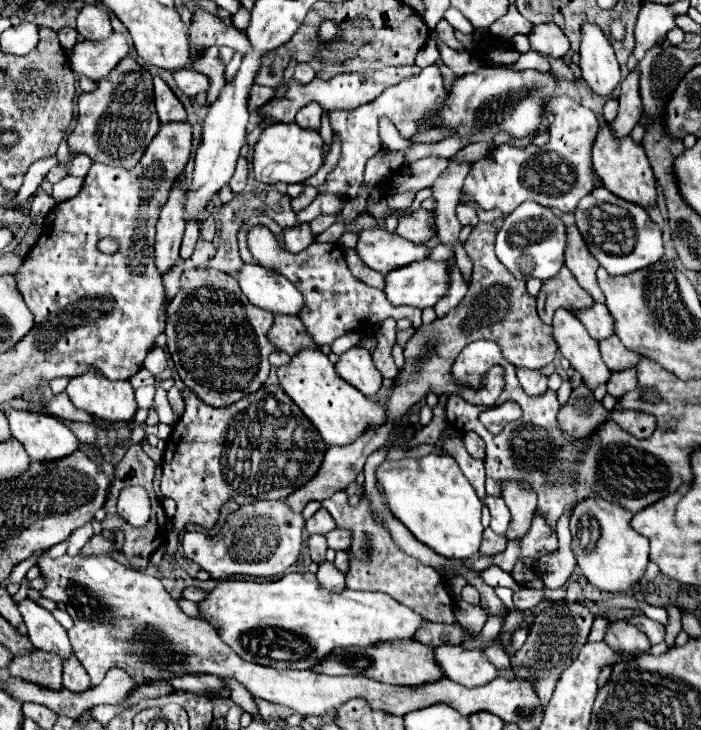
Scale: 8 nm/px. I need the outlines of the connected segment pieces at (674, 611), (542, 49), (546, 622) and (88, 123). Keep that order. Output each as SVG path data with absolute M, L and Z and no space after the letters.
M665 604L665 610L667 610L667 624L665 624L665 642L669 646L675 646L675 636L681 632L681 610L675 606L675 604Z
M555 24L535 26L533 32L529 34L529 42L531 42L531 48L543 56L563 58L565 52L569 50L567 36Z
M571 602L571 604L551 604L545 610L541 610L535 618L535 624L525 640L525 644L521 646L521 650L517 652L517 656L511 658L511 664L523 664L529 666L535 674L535 684L537 684L537 692L541 698L541 704L545 706L555 690L555 684L561 676L561 670L565 664L569 664L581 650L581 646L587 642L589 636L589 628L593 624L593 614L591 610L581 604L581 602Z
M131 56L121 60L105 80L99 80L93 92L81 94L77 106L77 126L69 134L71 152L87 154L93 162L109 166L133 168L161 126L153 104L153 76Z

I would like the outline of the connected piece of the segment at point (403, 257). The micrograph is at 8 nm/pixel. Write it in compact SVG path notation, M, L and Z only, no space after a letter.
M375 228L375 230L363 230L359 234L357 254L369 268L385 276L393 268L403 268L411 262L425 260L431 254L431 246L413 244L387 230Z

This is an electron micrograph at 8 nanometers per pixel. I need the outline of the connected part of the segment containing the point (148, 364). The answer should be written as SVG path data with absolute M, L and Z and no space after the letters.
M151 348L149 356L143 362L143 368L147 368L153 376L159 376L167 368L167 358L165 358L163 348Z

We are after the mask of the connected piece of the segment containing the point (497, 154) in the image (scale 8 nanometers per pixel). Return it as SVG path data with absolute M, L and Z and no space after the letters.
M551 96L545 102L545 108L553 112L555 120L551 122L551 140L543 148L533 144L517 148L509 142L497 146L488 156L472 164L463 194L481 210L501 208L505 214L511 214L521 202L535 200L561 212L573 212L579 200L595 188L593 168L589 166L591 144L599 130L595 114L569 96Z

